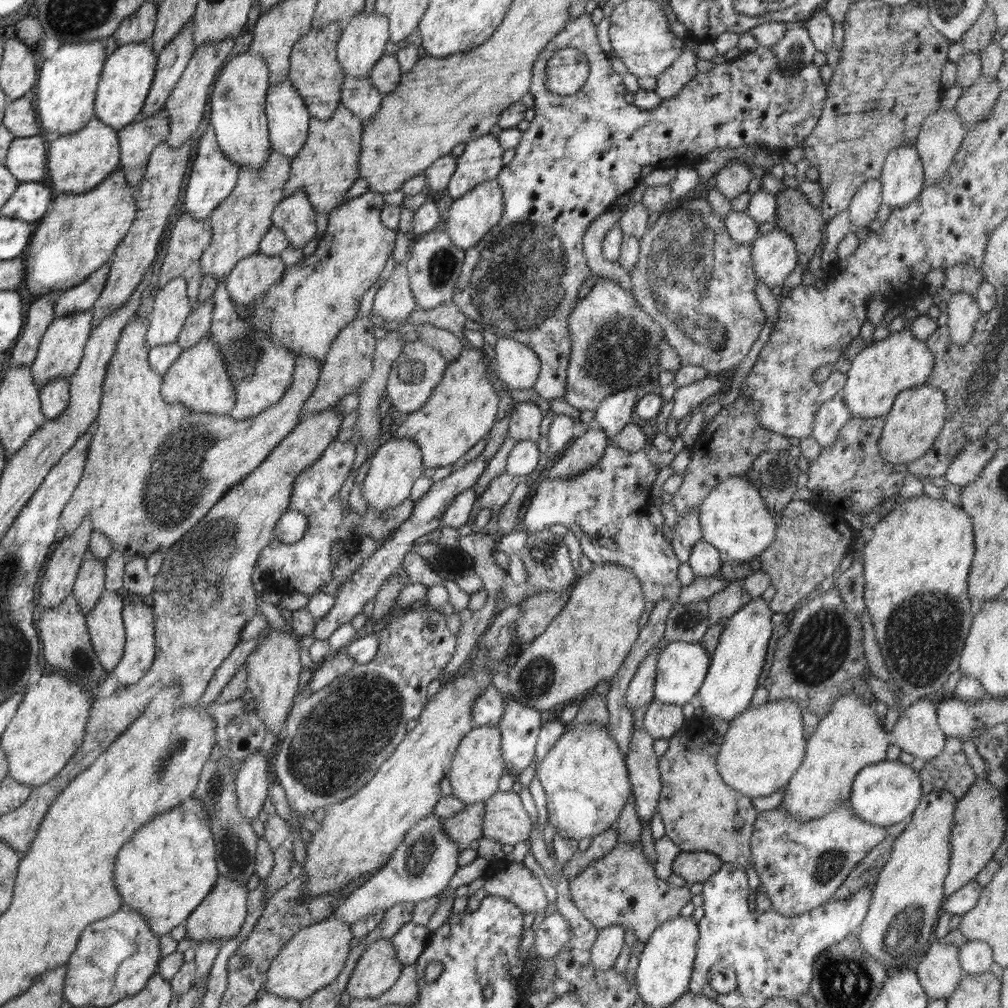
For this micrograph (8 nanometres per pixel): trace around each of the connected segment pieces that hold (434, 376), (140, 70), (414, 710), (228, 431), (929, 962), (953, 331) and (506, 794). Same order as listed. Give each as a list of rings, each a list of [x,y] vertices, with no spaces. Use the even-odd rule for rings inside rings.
[[[419,338],[405,343],[402,354],[396,359],[395,365],[390,369],[387,380],[387,396],[391,405],[401,414],[407,415],[420,410],[434,392],[434,388],[443,380],[448,361],[436,350],[424,344]]]
[[[149,40],[120,46],[114,53],[108,55],[102,67],[96,91],[94,117],[118,131],[134,122],[137,114],[142,110],[147,92],[152,86],[157,55],[158,53],[152,49],[152,42]]]
[[[427,606],[415,610],[405,611],[402,614],[392,614],[389,618],[388,624],[378,632],[378,654],[374,660],[368,662],[368,664],[356,663],[352,665],[352,668],[344,673],[342,678],[335,683],[326,685],[322,690],[313,692],[309,698],[302,700],[301,702],[294,703],[293,707],[288,713],[286,719],[286,728],[283,728],[284,736],[280,736],[278,743],[273,750],[273,763],[271,774],[275,783],[284,788],[286,798],[288,799],[290,808],[295,810],[298,814],[312,814],[316,808],[325,808],[331,804],[342,802],[349,796],[356,794],[362,786],[376,774],[376,771],[380,768],[380,765],[394,752],[394,749],[403,741],[408,730],[406,730],[406,722],[408,720],[414,720],[419,718],[420,713],[424,710],[426,704],[426,692],[428,690],[428,684],[432,680],[439,678],[444,668],[448,668],[451,663],[453,655],[455,654],[455,646],[457,645],[457,636],[448,628],[447,618],[438,613],[438,611],[430,610]]]
[[[136,314],[122,329],[116,350],[109,360],[109,373],[102,384],[100,411],[92,429],[92,442],[84,472],[60,520],[66,535],[74,532],[84,520],[90,520],[93,530],[104,534],[114,550],[128,560],[134,557],[147,559],[156,551],[168,551],[208,514],[228,489],[264,463],[268,454],[299,424],[300,411],[316,388],[321,370],[318,359],[298,355],[295,358],[292,386],[282,395],[280,402],[248,420],[236,422],[230,415],[198,414],[180,404],[166,404],[162,400],[163,377],[149,365],[151,348],[145,334],[150,321],[149,317],[138,317]]]
[[[933,939],[918,961],[914,971],[927,997],[947,1001],[964,975],[959,961],[959,948]]]
[[[965,292],[947,294],[949,339],[956,345],[965,345],[972,338],[982,312],[974,297]]]
[[[496,791],[488,800],[485,800],[485,815],[483,820],[483,836],[493,838],[504,846],[513,846],[524,842],[531,836],[533,825],[529,814],[524,810],[518,793],[511,791]]]

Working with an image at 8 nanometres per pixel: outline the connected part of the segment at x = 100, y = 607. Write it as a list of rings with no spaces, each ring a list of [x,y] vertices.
[[[104,589],[94,608],[85,614],[94,651],[109,672],[116,668],[126,648],[123,608],[122,594]]]

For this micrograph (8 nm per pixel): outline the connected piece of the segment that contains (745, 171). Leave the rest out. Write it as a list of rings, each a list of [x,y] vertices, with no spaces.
[[[732,160],[717,172],[716,189],[730,200],[736,198],[739,194],[745,193],[753,178],[753,174],[747,165]]]

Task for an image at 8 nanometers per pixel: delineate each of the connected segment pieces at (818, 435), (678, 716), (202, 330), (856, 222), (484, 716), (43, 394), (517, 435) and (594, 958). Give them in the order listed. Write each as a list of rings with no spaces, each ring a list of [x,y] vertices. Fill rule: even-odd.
[[[841,395],[820,406],[816,412],[812,437],[820,446],[834,446],[839,430],[852,417]]]
[[[654,699],[645,712],[643,729],[653,739],[670,738],[684,724],[682,706]]]
[[[211,297],[203,303],[199,304],[196,302],[192,306],[192,310],[186,317],[177,338],[177,343],[181,346],[182,350],[196,345],[201,338],[204,338],[210,332],[214,305],[213,298]]]
[[[868,180],[858,187],[847,208],[854,228],[862,229],[869,226],[870,221],[876,218],[882,203],[879,180]]]
[[[488,685],[474,701],[472,722],[474,727],[497,727],[504,712],[503,697],[492,685]]]
[[[52,378],[48,383],[39,385],[40,405],[46,421],[52,421],[66,410],[69,404],[69,388],[72,378]]]
[[[530,400],[518,403],[509,417],[509,437],[516,442],[530,440],[534,444],[540,443],[540,426],[543,419],[540,408]]]
[[[618,924],[599,930],[591,948],[591,961],[600,970],[614,969],[616,958],[618,958],[622,947],[625,946],[624,936],[625,930]]]

